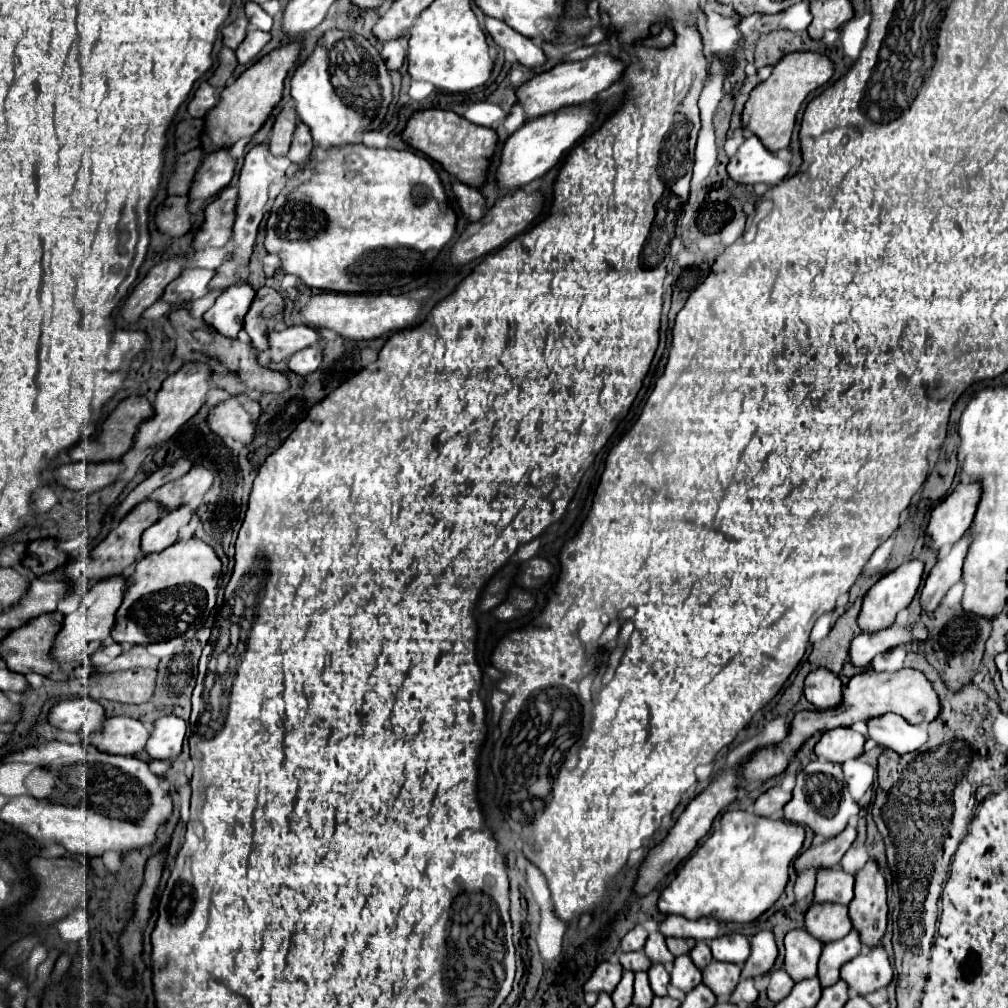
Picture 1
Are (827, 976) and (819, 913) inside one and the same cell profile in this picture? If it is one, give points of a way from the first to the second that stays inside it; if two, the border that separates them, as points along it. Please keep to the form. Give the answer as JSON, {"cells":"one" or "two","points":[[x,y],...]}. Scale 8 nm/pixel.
{"cells":"two","points":[[823,944],[840,940],[840,938],[844,938],[844,936],[847,936],[853,929]]}

